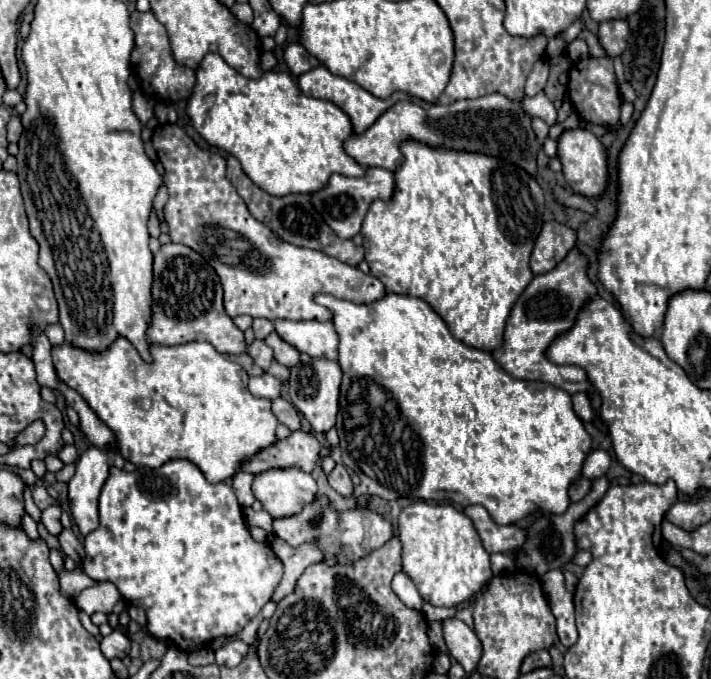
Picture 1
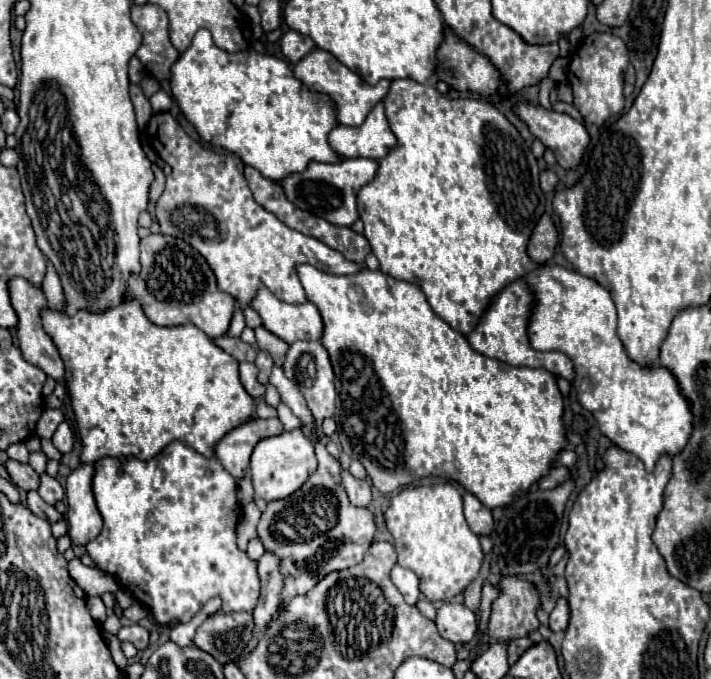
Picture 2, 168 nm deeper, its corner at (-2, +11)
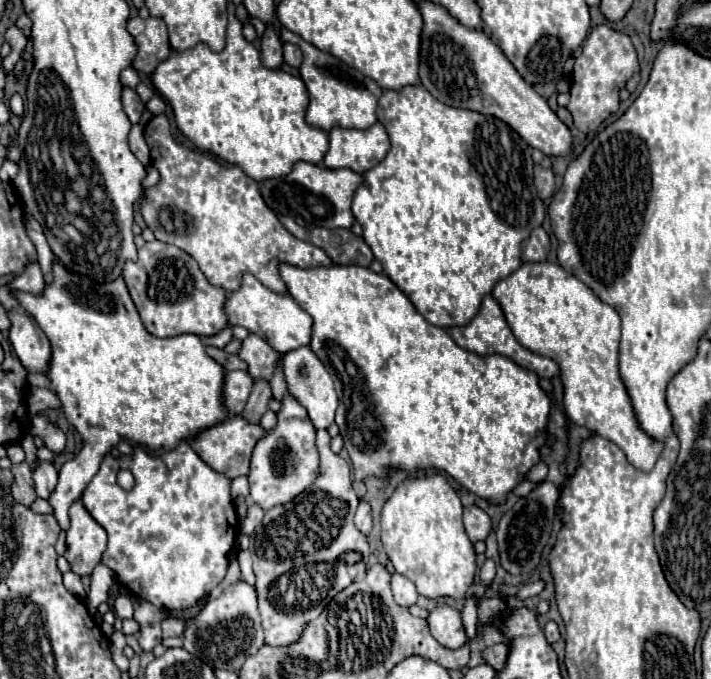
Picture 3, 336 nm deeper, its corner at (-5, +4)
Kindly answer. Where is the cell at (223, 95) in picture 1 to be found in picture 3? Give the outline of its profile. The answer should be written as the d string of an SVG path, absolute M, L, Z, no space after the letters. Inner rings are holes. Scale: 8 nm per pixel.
M233 1L229 3L229 29L227 29L227 47L221 53L211 51L205 43L195 45L193 49L171 53L153 73L153 85L163 99L169 101L175 113L177 127L187 135L199 149L213 151L219 159L239 165L255 181L285 177L297 161L321 163L329 151L329 133L313 127L305 121L307 99L303 97L305 83L299 77L293 77L281 69L267 69L261 63L259 51L247 43L241 35L241 23L235 15Z

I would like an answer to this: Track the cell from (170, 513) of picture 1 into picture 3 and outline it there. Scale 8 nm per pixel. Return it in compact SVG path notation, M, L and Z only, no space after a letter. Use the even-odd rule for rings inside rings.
M187 441L159 457L151 457L139 447L135 447L133 457L123 455L121 459L115 459L113 455L105 455L97 475L83 491L81 501L109 535L101 563L117 575L119 583L131 595L177 613L193 609L223 581L229 565L229 553L235 537L239 535L239 519L231 499L231 479L213 471ZM121 469L129 469L135 477L135 487L131 491L117 485L117 473Z

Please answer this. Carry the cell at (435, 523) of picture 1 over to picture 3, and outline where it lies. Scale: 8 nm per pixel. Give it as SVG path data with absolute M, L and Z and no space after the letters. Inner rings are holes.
M443 475L425 479L407 479L387 499L381 513L381 541L397 573L411 579L417 585L417 593L427 599L465 599L477 573L477 553L463 527L463 505Z

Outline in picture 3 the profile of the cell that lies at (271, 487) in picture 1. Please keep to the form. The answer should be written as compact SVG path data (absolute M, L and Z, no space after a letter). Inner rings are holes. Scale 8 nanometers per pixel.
M283 397L283 407L279 411L279 423L275 429L267 431L265 437L255 445L253 449L253 457L251 457L251 471L249 471L249 485L251 485L251 501L257 503L259 507L263 507L265 511L269 507L281 505L281 503L289 503L291 499L295 499L301 491L305 491L313 479L319 473L319 455L315 449L315 427L309 421L307 411L293 399L293 397Z

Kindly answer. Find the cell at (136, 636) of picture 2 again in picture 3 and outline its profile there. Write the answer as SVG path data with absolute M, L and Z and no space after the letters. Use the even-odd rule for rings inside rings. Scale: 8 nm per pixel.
M135 599L135 619L141 625L141 637L139 637L139 645L143 651L153 651L155 645L161 643L161 621L163 615L167 617L167 613L159 607L153 607L151 603L143 601L143 599Z

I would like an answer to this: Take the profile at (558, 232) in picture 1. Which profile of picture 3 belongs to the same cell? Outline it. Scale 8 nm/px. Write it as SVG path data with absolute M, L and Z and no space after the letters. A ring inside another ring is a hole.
M537 227L531 231L529 239L523 243L523 261L525 263L535 263L535 261L545 261L547 253L551 249L549 235L543 227Z

